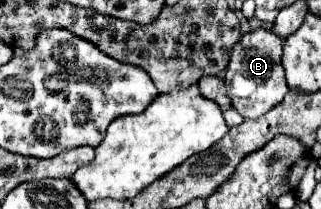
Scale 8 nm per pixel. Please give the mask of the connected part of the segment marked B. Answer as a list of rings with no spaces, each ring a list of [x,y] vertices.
[[[256,27],[244,35],[240,35],[238,43],[230,51],[230,63],[226,69],[228,97],[232,99],[232,107],[248,119],[258,119],[268,109],[278,105],[284,95],[290,91],[284,69],[282,69],[282,45],[284,39],[276,35],[272,29]]]

